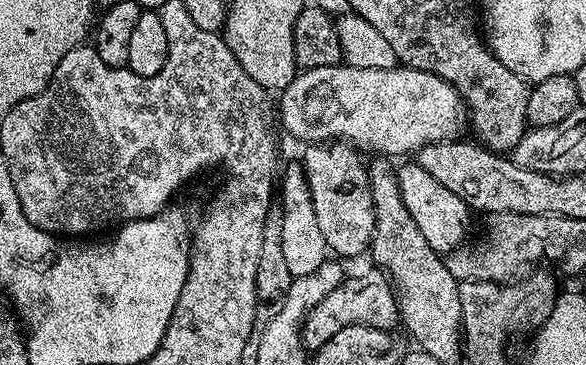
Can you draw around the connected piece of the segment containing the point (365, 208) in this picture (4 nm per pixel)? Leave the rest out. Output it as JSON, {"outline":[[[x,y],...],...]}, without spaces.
{"outline":[[[342,140],[330,143],[311,143],[301,157],[301,164],[307,175],[309,193],[312,195],[314,214],[317,215],[318,226],[325,237],[325,243],[332,254],[343,257],[359,257],[368,252],[373,239],[375,212],[373,211],[373,191],[369,191],[369,175],[367,165],[362,161],[360,150],[344,143]]]}

